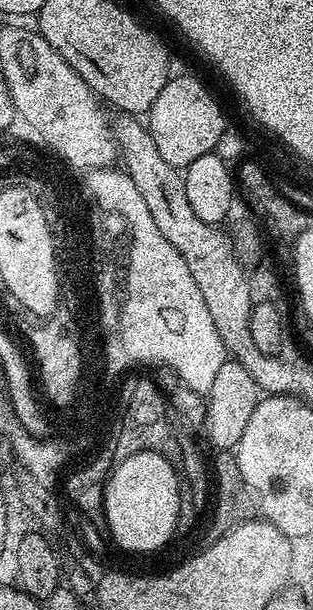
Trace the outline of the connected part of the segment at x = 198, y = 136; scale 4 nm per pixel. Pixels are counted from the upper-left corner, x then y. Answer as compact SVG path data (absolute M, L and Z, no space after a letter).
M196 75L168 81L162 87L162 95L154 99L152 108L146 114L146 124L158 152L170 167L181 171L187 169L194 159L215 150L218 139L222 139L226 128L224 113L216 97L196 78Z

